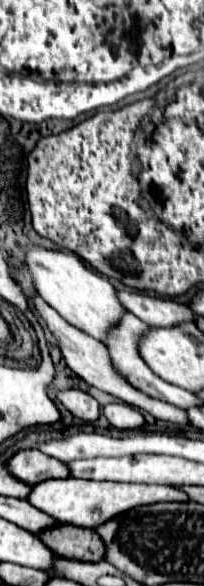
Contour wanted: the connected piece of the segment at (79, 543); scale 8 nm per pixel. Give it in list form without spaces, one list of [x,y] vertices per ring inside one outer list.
[[[64,524],[38,536],[62,558],[82,562],[100,562],[104,558],[104,544],[100,544],[100,536],[96,536],[94,528],[76,528],[72,524]]]

